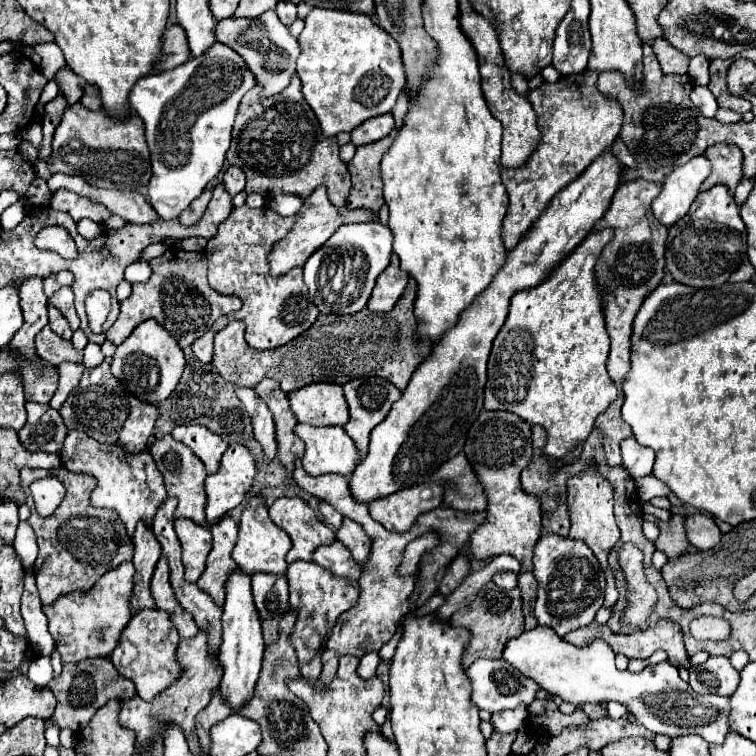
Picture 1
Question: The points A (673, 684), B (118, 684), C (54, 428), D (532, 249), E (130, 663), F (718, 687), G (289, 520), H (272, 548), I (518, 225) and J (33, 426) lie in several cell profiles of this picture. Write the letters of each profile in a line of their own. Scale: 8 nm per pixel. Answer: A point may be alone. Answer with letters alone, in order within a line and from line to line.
A
B
C J
D
E
F
G
H
I

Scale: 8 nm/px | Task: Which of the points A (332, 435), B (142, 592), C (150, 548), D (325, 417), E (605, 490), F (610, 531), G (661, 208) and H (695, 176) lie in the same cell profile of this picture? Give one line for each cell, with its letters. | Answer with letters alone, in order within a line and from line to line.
A
B C
D
E F
G H

